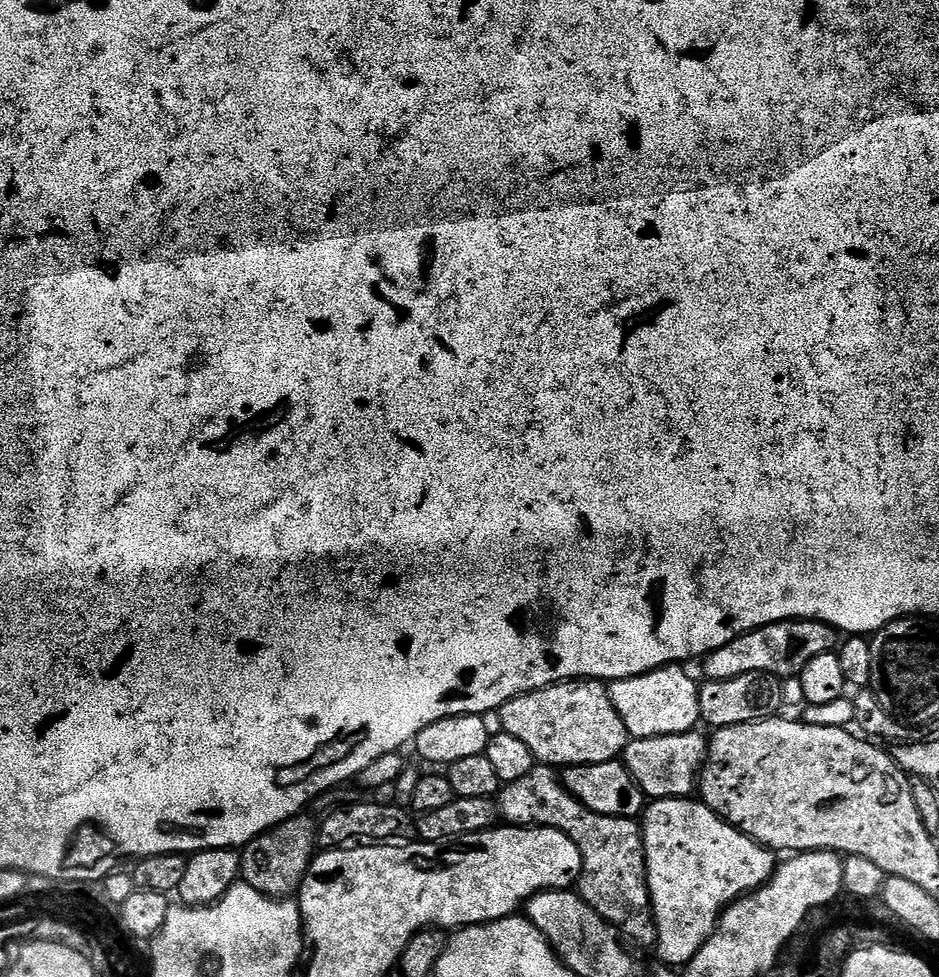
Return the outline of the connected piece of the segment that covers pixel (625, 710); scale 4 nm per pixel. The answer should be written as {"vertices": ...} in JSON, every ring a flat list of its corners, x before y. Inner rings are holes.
{"vertices":[[680,666,659,668,634,678,614,680,607,685,608,697,631,739,682,734,693,731,701,723,700,689,697,681,692,681,682,669]]}

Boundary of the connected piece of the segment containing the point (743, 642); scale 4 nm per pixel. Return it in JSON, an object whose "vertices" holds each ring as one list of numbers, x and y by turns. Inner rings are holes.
{"vertices":[[783,620,777,624,767,624,755,628,753,632,742,634,726,646,709,652,703,657,705,681,729,680,742,674,765,672,768,676,785,678,784,676,799,677,805,668,818,654,836,652,838,648,838,633,829,624,817,620]]}

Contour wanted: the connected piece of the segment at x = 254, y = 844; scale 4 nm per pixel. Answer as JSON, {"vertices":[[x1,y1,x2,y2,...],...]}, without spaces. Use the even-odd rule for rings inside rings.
{"vertices":[[301,814,283,820,276,828,263,832,242,849,240,874,243,883,254,886,263,896,288,898,299,893,300,884,318,852,317,817]]}

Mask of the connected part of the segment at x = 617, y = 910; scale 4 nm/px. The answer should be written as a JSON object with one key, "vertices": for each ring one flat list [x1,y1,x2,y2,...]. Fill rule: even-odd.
{"vertices":[[537,766,518,778,518,782,503,785,498,793,498,816,505,825,514,828,553,828,570,838,574,846,578,846,578,854,582,854,582,870,578,881,578,894,609,924,617,929,624,928,623,935,636,944,656,943,656,926,652,919,650,901,648,899,648,867,644,857,644,833,635,819,627,816,603,816,590,810,578,798,568,793,563,779,557,769,552,766]]}

